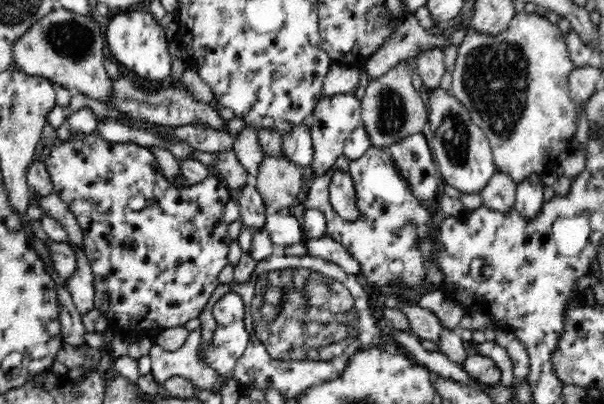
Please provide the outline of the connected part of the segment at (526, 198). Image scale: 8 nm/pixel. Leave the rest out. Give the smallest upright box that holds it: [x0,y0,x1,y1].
[514,174,546,222]

